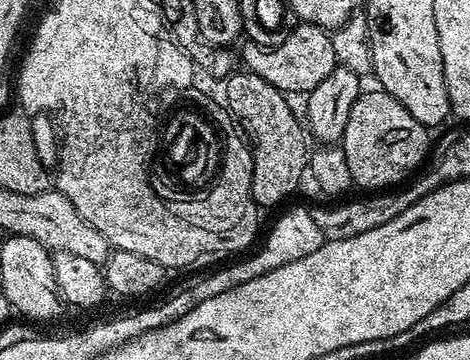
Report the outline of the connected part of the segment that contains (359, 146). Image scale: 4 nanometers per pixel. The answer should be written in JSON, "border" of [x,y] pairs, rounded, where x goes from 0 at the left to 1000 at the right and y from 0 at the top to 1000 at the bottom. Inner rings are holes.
{"border":[[[813,250],[796,253],[774,253],[749,289],[726,369],[726,419],[749,514],[766,511],[772,522],[815,528],[806,522],[823,522],[830,511],[845,508],[855,489],[870,486],[874,475],[881,481],[902,453],[913,422],[911,358],[896,339],[887,339],[887,328],[879,328],[879,317],[870,317],[870,306],[853,294],[853,283],[845,283]]]}

